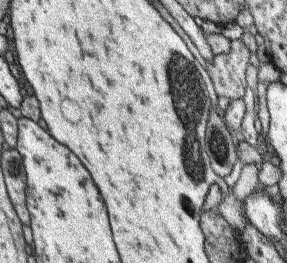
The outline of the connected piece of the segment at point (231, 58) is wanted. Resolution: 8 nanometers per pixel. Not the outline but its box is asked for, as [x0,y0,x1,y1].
[206,39,249,100]

